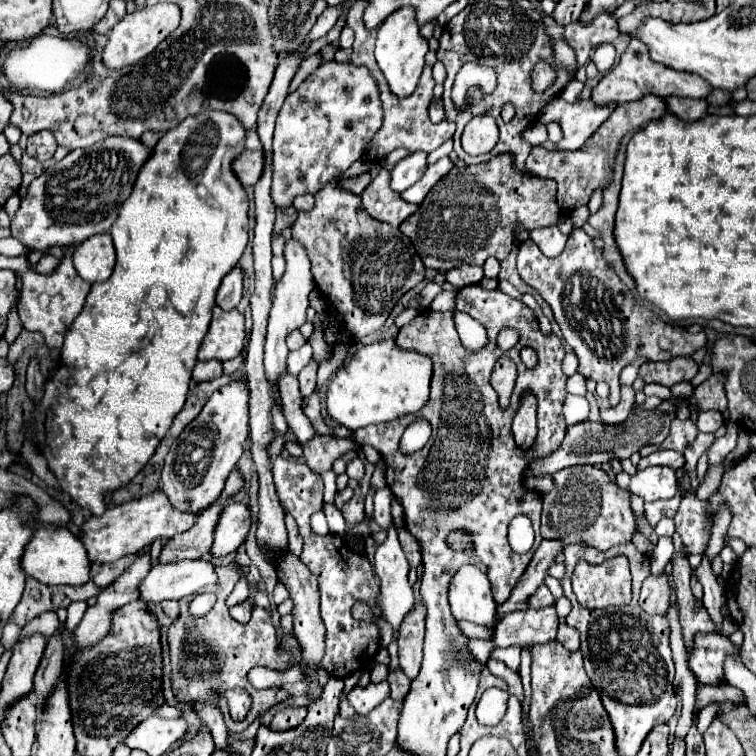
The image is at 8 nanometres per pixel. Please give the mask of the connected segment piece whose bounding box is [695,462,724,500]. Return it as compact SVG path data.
M724 462L716 468L708 469L703 482L696 489L695 494L700 500L708 499L720 485L724 473Z

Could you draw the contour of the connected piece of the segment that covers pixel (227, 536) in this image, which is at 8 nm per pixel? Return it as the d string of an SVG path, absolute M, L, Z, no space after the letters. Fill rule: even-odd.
M228 502L220 514L220 522L214 532L212 554L226 556L234 552L246 540L250 524L250 506L246 502Z

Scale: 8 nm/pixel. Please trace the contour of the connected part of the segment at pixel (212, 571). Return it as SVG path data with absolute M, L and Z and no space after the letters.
M180 560L178 564L156 564L140 584L140 598L144 602L162 602L162 600L180 600L182 596L196 594L204 586L216 582L216 566L210 560Z

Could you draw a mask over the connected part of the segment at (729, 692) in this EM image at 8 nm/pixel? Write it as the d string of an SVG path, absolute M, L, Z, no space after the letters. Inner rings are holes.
M730 684L726 686L700 686L698 688L698 696L696 696L696 704L700 704L700 708L704 708L710 702L720 702L720 700L732 700L732 702L746 702L746 694L740 688L734 688Z

